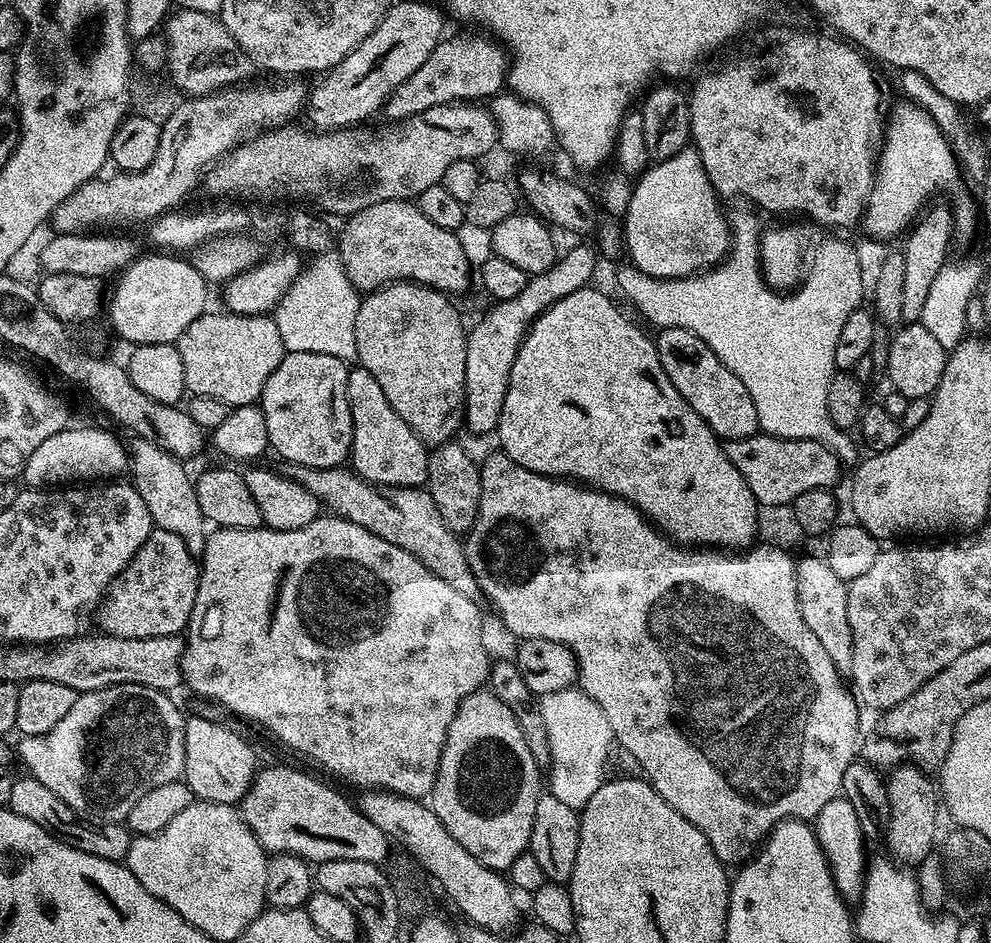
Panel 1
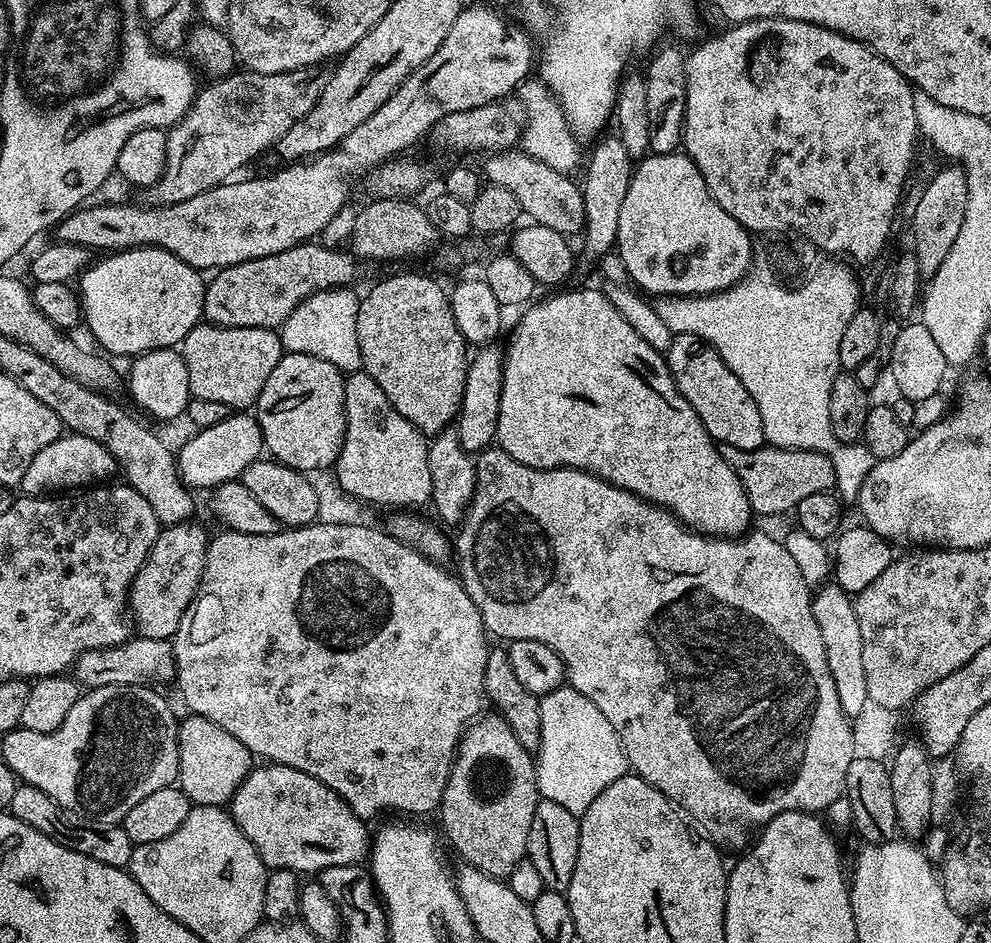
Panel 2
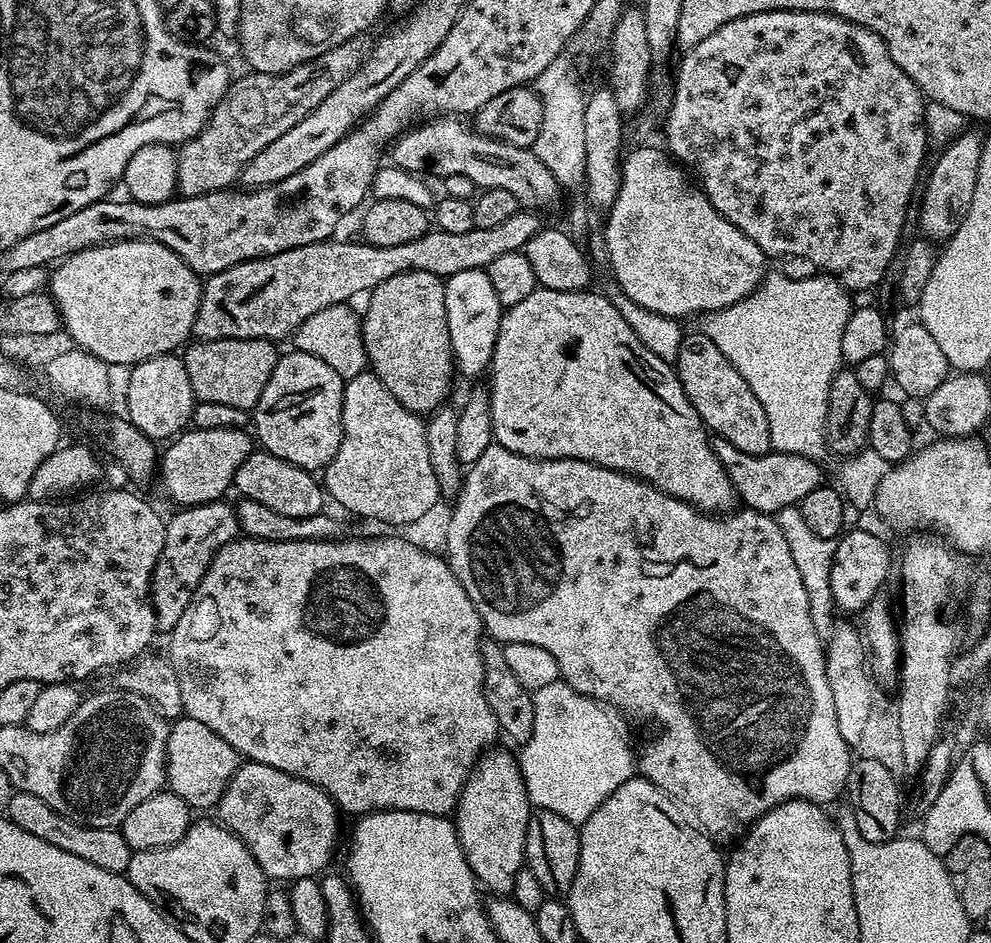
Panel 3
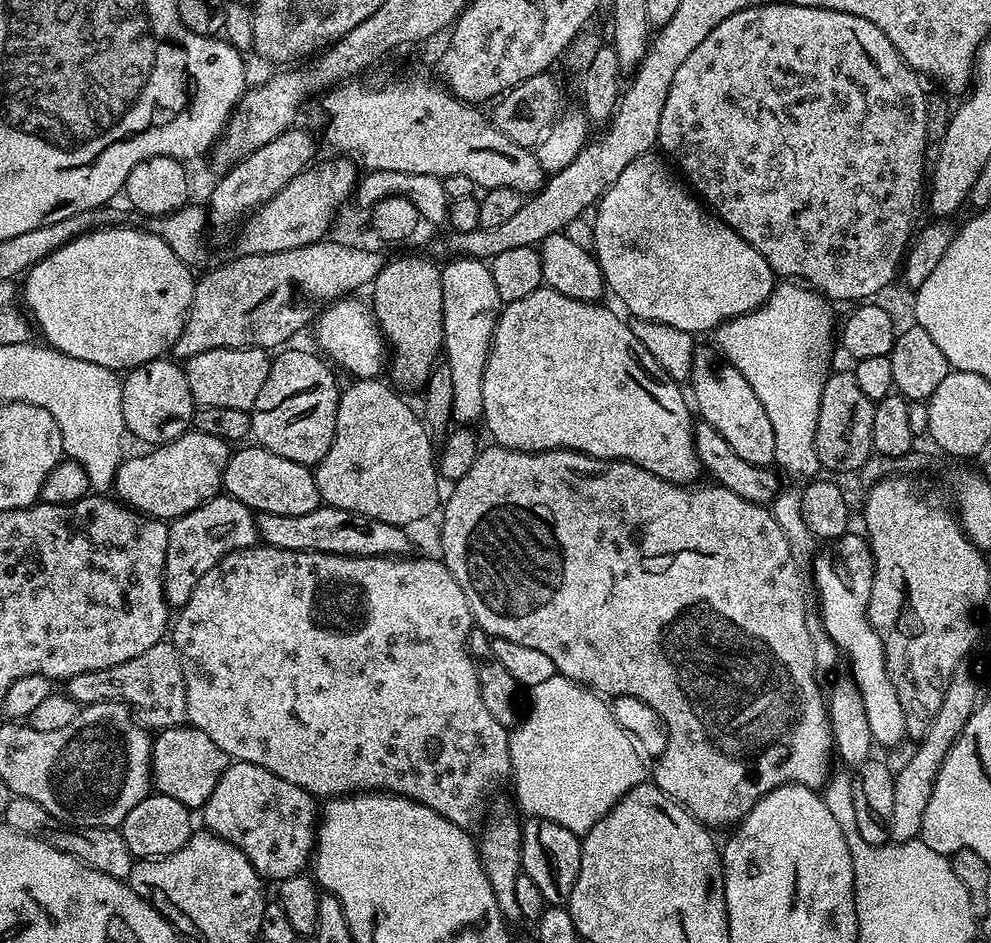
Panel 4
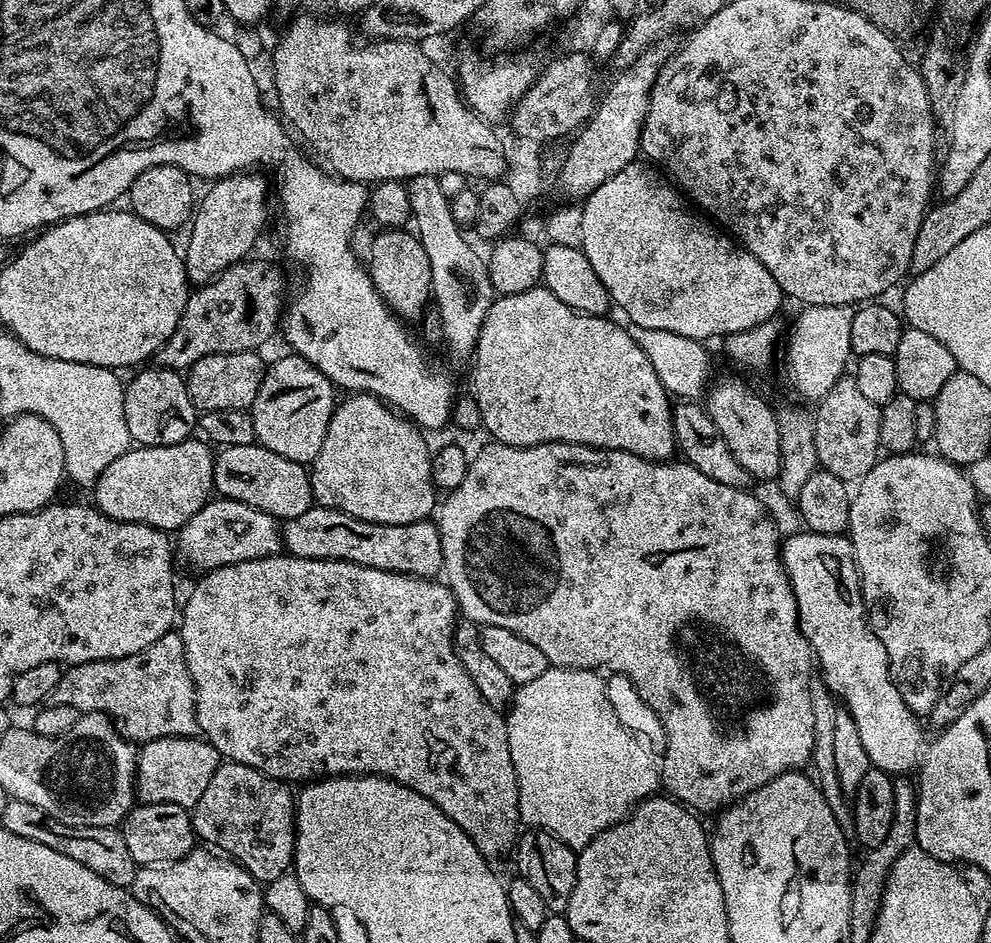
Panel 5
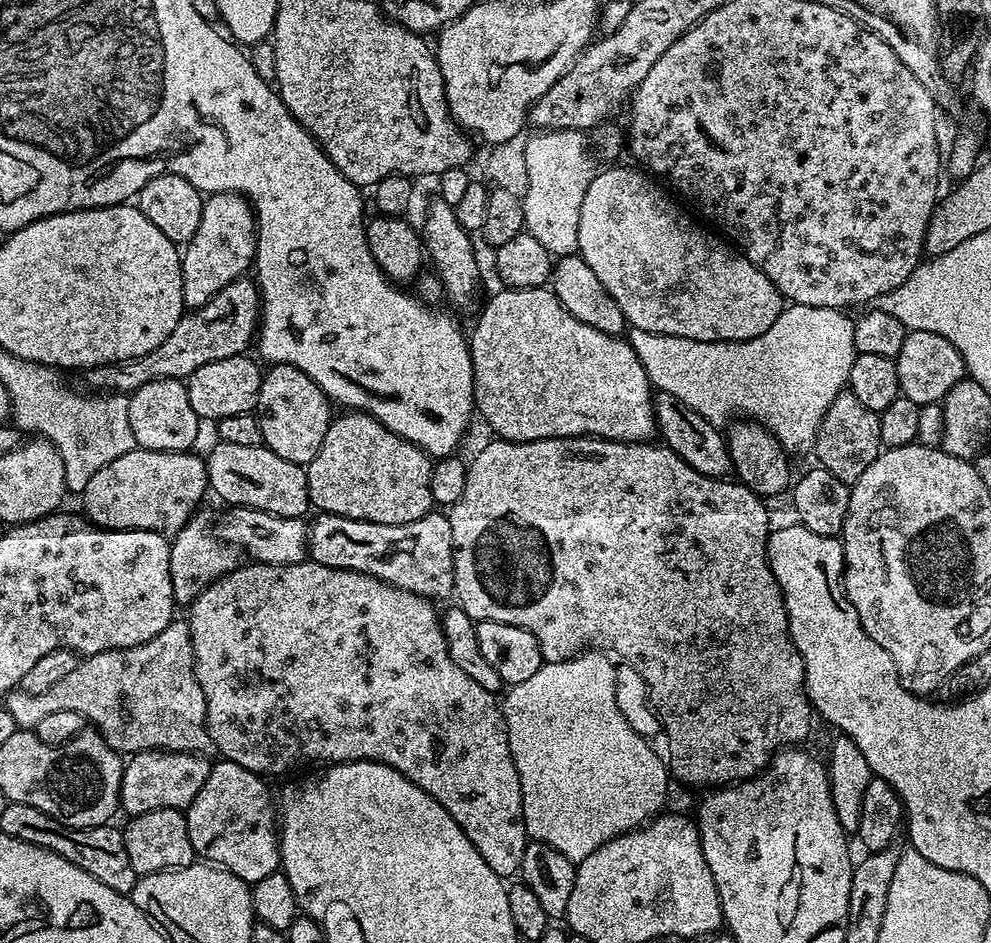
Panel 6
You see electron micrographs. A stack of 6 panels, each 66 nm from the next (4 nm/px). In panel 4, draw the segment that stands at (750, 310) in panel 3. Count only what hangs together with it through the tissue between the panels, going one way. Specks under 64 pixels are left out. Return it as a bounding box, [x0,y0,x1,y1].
[714,282,834,478]

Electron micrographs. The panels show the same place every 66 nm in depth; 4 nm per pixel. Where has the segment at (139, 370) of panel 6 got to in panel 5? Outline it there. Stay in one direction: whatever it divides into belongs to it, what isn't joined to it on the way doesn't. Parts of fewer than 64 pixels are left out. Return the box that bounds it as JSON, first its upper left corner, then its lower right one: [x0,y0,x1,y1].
[154,258,286,370]

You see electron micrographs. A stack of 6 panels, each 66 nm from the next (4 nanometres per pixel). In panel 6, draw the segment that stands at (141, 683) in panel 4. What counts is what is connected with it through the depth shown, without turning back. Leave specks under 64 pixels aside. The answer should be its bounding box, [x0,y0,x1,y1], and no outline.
[6,618,214,754]

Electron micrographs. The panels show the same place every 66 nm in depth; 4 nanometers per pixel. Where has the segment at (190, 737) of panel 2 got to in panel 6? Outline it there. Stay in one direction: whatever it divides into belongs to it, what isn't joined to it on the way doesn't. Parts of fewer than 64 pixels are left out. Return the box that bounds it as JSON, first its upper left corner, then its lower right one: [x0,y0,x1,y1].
[120,752,212,818]

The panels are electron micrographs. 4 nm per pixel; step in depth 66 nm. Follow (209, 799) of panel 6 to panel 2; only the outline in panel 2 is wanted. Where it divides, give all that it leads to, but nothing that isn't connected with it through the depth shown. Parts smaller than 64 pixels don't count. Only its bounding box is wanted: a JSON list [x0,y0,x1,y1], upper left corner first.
[230,762,370,874]

